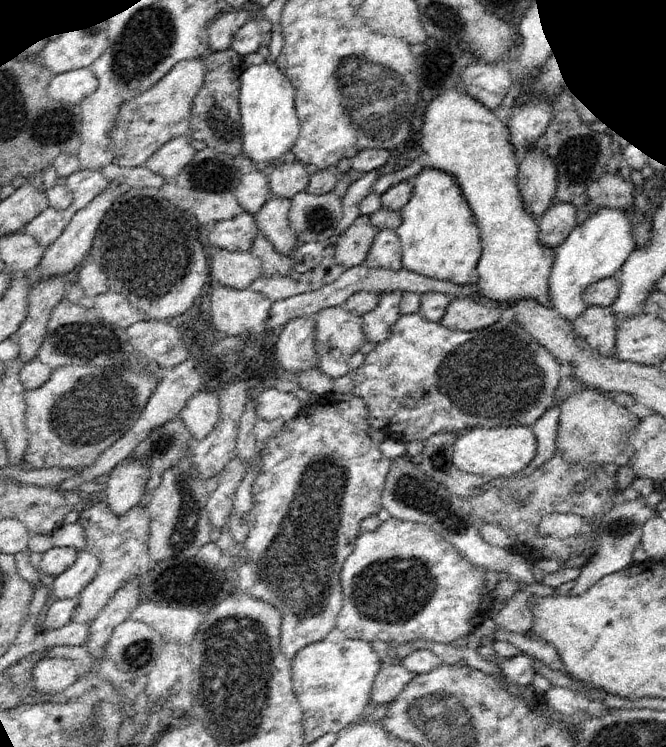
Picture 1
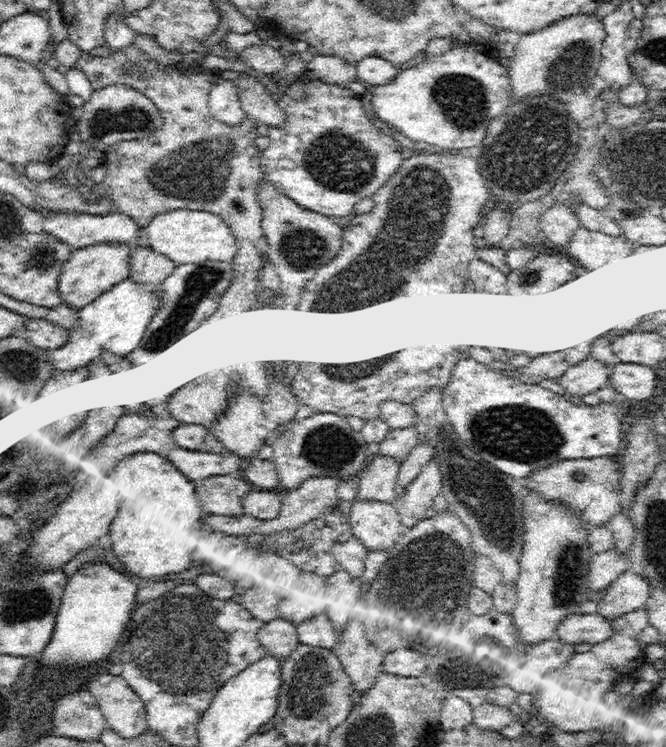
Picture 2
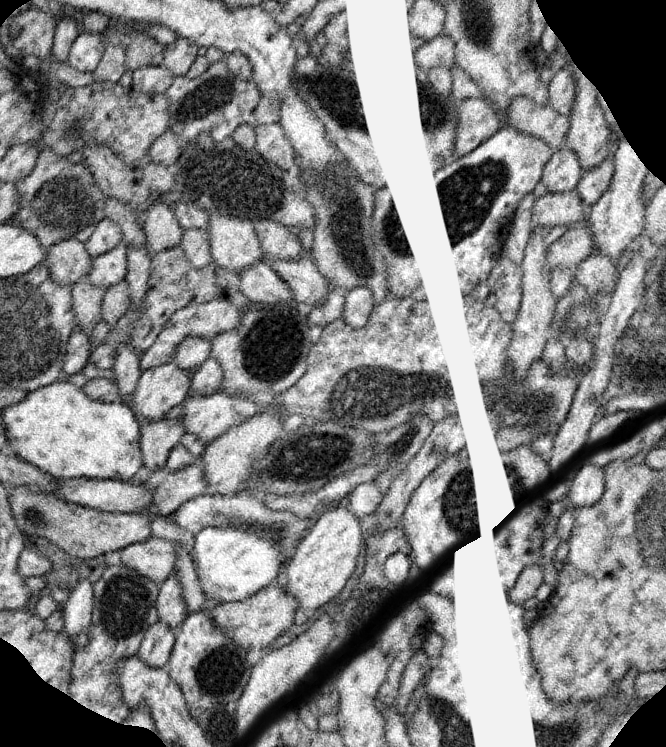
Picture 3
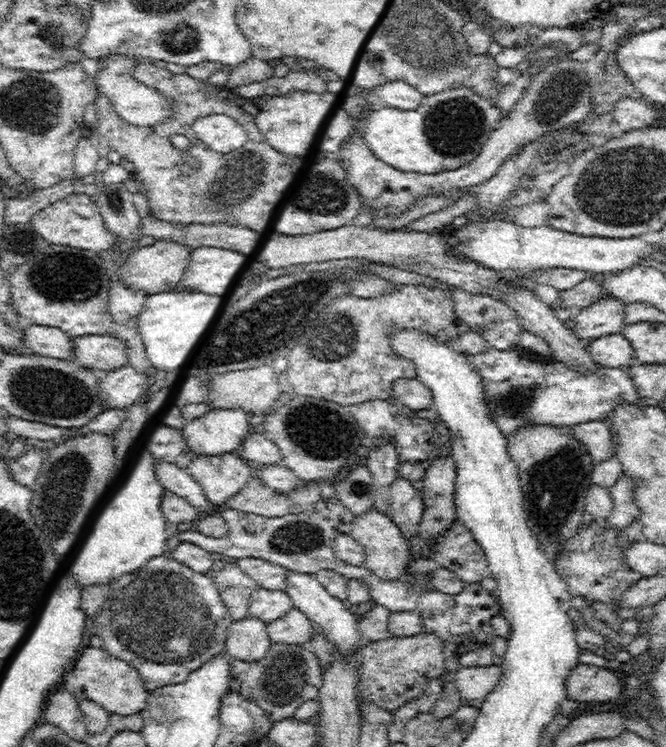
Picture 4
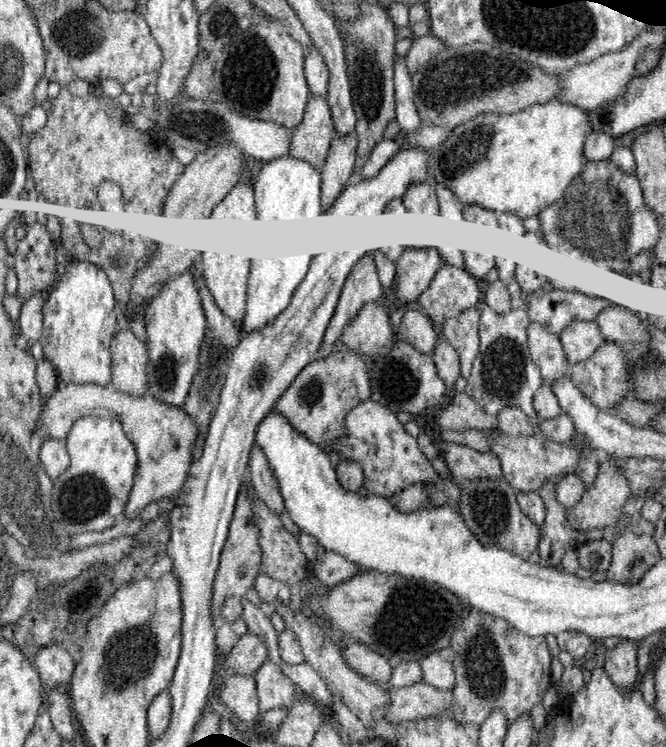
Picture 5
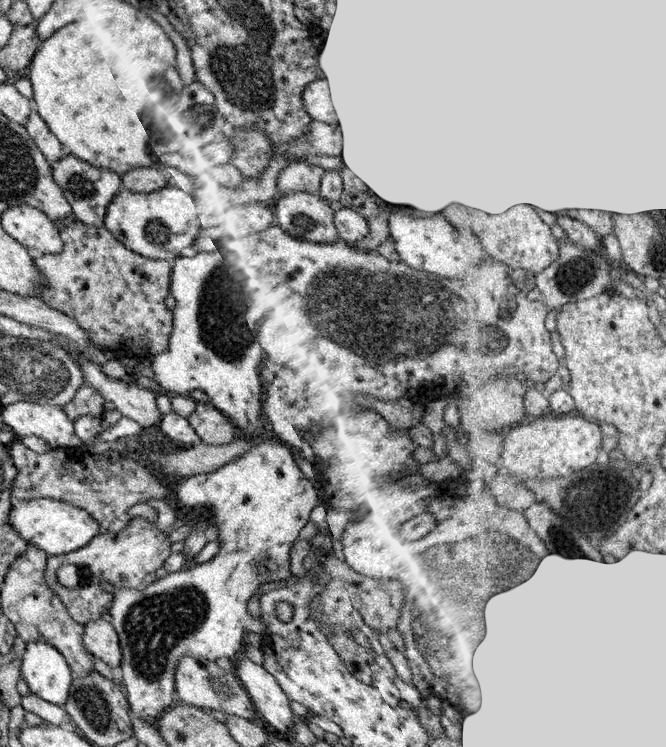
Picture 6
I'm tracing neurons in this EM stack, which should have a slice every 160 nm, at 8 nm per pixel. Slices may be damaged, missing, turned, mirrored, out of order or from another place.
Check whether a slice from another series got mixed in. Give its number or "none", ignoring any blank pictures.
6

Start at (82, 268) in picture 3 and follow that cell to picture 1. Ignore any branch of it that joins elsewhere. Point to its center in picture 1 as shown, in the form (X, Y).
(287, 180)

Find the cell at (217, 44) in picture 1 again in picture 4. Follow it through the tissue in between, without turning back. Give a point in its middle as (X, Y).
(294, 735)

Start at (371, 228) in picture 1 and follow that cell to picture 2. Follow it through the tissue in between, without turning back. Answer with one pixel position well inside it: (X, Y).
(263, 504)

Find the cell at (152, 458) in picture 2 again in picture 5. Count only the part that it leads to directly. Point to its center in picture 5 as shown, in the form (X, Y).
(519, 164)

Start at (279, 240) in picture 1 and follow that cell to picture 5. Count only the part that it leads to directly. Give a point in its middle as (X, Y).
(580, 340)

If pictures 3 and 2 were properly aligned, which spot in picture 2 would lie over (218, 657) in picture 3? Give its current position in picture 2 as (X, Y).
(51, 265)

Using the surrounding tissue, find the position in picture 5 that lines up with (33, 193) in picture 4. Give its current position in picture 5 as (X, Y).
(169, 38)

